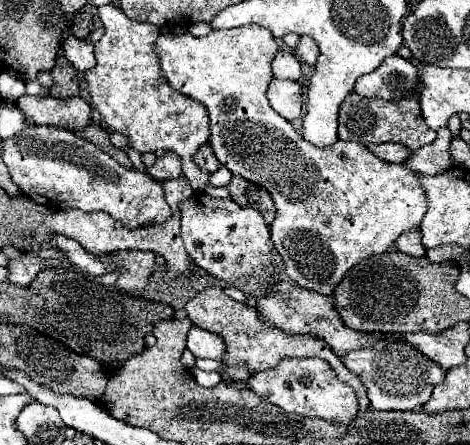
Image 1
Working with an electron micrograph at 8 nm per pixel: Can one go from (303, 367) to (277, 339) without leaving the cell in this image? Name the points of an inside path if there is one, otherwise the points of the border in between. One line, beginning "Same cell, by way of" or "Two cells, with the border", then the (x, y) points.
Two cells, with the border (250, 375), (269, 371), (285, 358), (317, 357), (326, 360), (335, 369), (337, 376), (340, 376), (340, 379), (345, 384), (351, 386), (353, 390)

